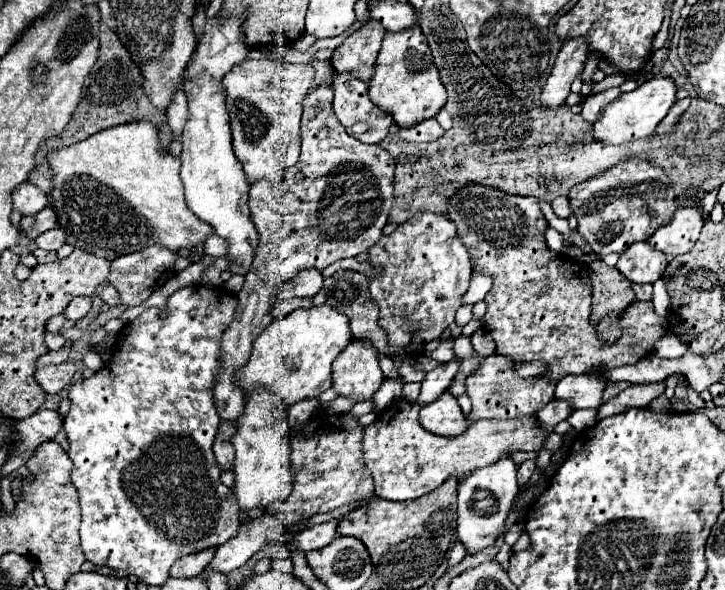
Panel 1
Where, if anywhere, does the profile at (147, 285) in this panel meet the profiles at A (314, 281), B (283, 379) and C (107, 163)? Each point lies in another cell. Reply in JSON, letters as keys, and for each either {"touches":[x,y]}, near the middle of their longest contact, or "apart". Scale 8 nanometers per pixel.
{"A":"apart","B":"apart","C":{"touches":[144,248]}}

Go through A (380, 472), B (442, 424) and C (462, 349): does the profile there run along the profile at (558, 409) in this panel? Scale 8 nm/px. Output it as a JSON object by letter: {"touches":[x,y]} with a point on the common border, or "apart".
{"A":{"touches":[541,425]},"B":"apart","C":"apart"}

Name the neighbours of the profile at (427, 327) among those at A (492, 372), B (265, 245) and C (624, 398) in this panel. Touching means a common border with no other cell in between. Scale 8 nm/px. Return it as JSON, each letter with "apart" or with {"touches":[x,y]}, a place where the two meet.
{"A":"apart","B":{"touches":[375,243]},"C":"apart"}

